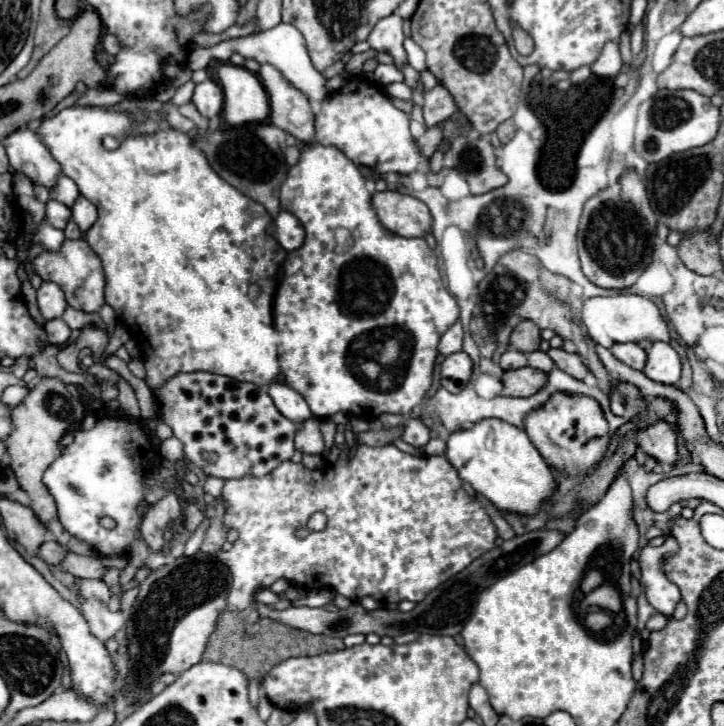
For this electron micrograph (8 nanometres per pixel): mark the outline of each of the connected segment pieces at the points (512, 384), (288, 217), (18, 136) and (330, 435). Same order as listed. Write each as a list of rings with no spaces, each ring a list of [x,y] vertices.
[[[524,366],[518,370],[508,370],[502,376],[502,384],[504,384],[504,396],[532,396],[536,392],[540,392],[548,382],[548,374]]]
[[[282,210],[276,218],[274,218],[274,222],[272,222],[272,226],[268,228],[268,232],[280,242],[280,246],[284,248],[284,250],[296,250],[296,248],[300,248],[302,246],[302,242],[304,242],[304,228],[302,228],[302,224],[298,222],[298,218],[294,216],[294,214],[290,214],[290,212],[286,212],[286,210]]]
[[[28,126],[8,134],[4,146],[14,172],[24,174],[34,184],[42,184],[46,188],[56,184],[56,178],[60,176],[60,164]]]
[[[327,419],[321,422],[320,428],[325,441],[325,450],[323,454],[326,454],[334,445],[334,437],[337,431],[337,425],[332,420]]]

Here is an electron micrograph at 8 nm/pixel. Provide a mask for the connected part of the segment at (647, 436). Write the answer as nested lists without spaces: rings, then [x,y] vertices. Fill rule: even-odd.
[[[656,420],[654,424],[648,424],[646,428],[636,432],[638,446],[652,456],[658,464],[664,466],[676,466],[678,464],[678,444],[676,444],[676,432],[672,426],[664,420]]]

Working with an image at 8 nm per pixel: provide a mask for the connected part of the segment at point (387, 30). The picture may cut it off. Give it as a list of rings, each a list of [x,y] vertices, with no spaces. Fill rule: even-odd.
[[[398,14],[382,18],[374,26],[374,30],[370,32],[370,36],[368,36],[370,48],[374,48],[376,52],[390,54],[392,60],[394,60],[394,66],[398,70],[402,70],[408,64],[408,56],[406,56],[406,50],[404,50],[402,42],[404,42],[402,18]]]

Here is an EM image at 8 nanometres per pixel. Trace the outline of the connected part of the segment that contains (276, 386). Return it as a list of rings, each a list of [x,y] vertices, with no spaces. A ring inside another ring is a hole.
[[[272,382],[268,384],[268,396],[274,400],[280,414],[292,422],[302,422],[312,418],[312,412],[304,402],[304,398],[298,392],[294,392],[290,386],[282,382]]]

